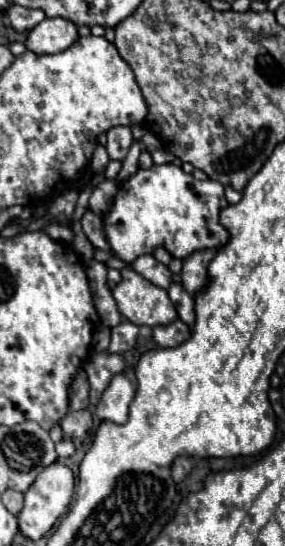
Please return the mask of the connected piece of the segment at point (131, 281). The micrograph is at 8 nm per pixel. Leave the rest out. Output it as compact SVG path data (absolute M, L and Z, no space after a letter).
M124 267L122 281L112 289L118 311L134 325L170 325L178 315L166 293L138 275L132 267Z

